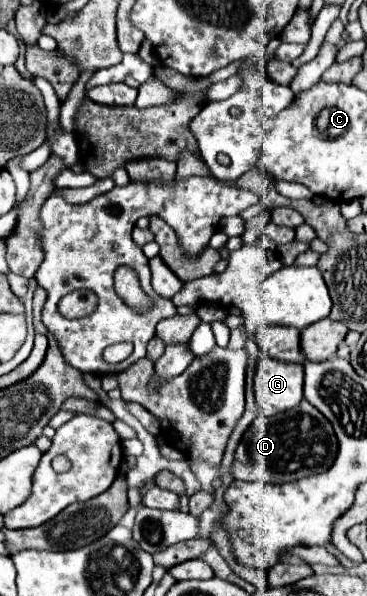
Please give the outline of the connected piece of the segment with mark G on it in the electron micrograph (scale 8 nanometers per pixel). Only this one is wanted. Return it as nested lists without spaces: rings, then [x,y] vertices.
[[[259,357],[255,373],[255,397],[259,415],[273,417],[303,401],[303,365]]]

